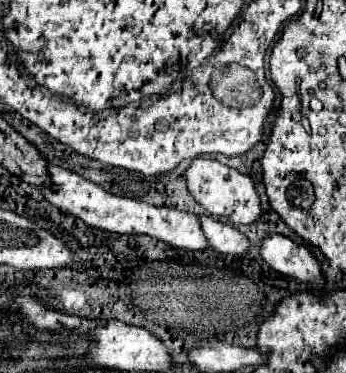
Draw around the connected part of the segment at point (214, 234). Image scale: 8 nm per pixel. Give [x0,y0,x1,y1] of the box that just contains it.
[198,215,250,255]

